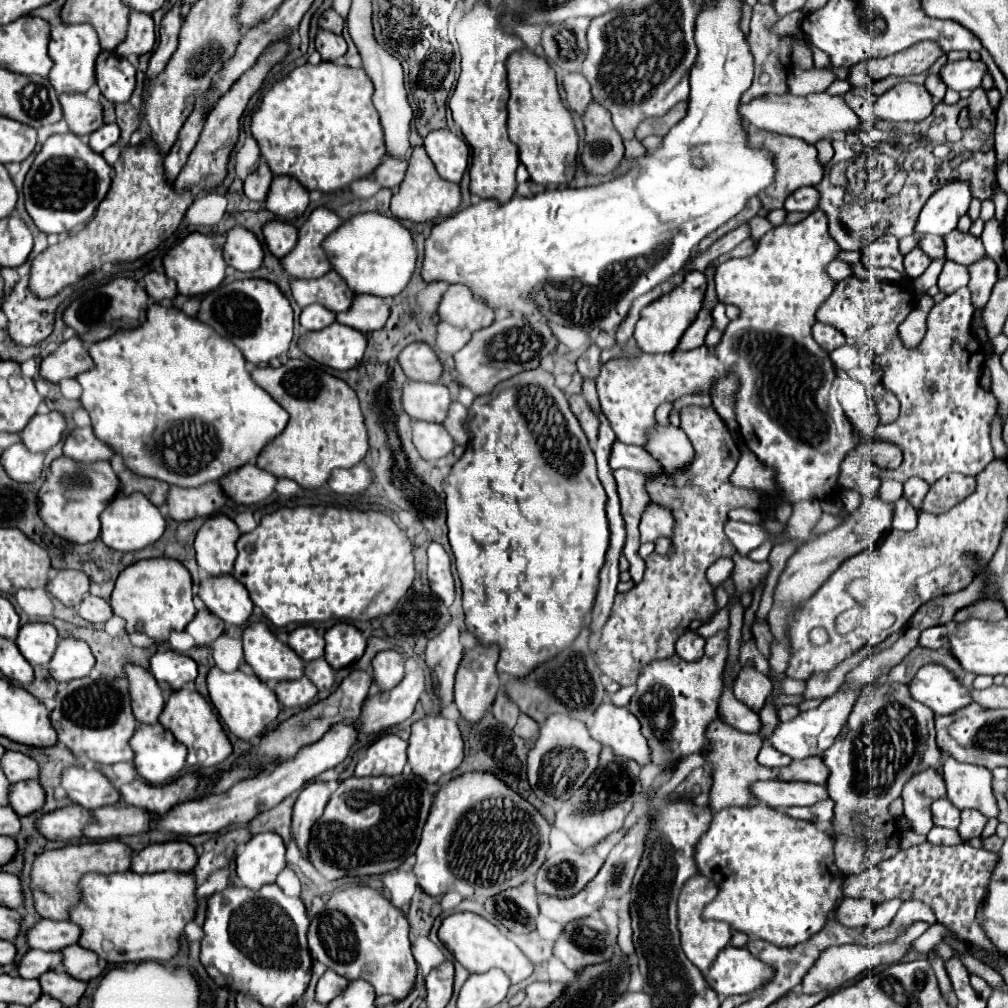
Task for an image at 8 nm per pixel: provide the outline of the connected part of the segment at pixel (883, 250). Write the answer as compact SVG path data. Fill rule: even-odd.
M880 236L876 238L870 246L866 246L862 250L862 262L866 264L866 268L882 268L882 266L888 266L888 268L894 268L902 274L902 280L908 280L906 272L904 272L904 264L902 264L902 254L900 254L900 248L898 248L898 238L894 236Z

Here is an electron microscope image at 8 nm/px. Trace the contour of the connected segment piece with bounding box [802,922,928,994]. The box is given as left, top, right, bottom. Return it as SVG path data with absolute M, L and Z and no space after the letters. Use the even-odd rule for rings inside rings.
M914 922L908 928L904 928L900 932L900 936L896 936L894 940L888 940L884 944L878 946L864 946L864 944L844 944L844 946L832 946L828 950L824 950L824 954L820 954L820 960L814 964L812 972L808 972L808 976L804 978L804 992L806 994L816 994L822 990L836 990L840 986L844 986L844 982L854 980L858 974L862 974L864 970L872 970L874 966L882 966L882 964L894 964L900 962L900 958L904 958L908 952L912 952L914 942L928 930L926 922Z

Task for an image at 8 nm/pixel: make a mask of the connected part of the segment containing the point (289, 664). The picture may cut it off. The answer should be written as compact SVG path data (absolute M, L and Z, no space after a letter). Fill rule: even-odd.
M266 624L248 626L242 640L246 662L262 682L300 680L304 676L304 660L288 644L282 644Z

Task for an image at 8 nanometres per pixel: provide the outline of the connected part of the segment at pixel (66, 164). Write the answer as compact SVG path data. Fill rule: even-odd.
M52 134L42 150L36 154L34 164L24 182L26 210L38 230L46 234L70 232L78 224L86 224L98 204L104 200L112 182L112 168L106 164L102 154L96 154L82 142L80 136Z

